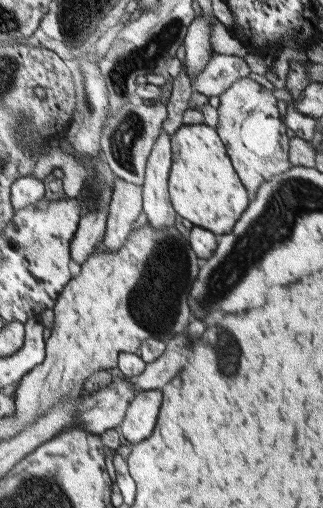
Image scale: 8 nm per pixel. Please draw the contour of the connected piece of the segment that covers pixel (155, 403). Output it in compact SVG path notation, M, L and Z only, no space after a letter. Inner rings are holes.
M161 389L138 391L129 404L128 416L118 427L118 431L130 443L146 440L152 434L158 418L158 410L163 402Z

